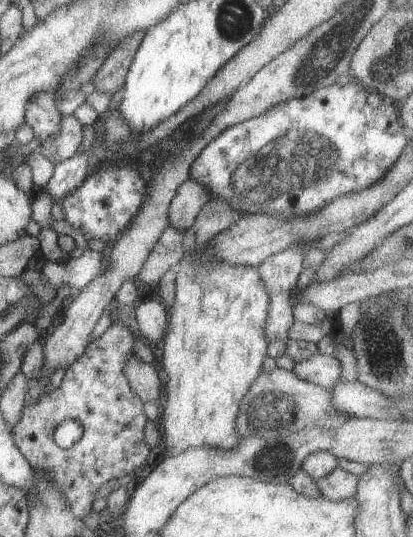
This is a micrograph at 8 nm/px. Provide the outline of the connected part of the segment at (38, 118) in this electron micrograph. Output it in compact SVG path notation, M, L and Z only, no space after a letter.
M53 93L35 95L25 109L25 122L34 131L34 136L45 143L49 137L59 133L62 115L55 105Z

